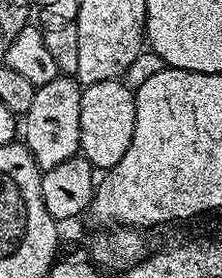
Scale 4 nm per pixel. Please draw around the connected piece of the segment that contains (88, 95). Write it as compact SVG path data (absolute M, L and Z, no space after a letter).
M104 80L97 84L82 87L81 96L81 136L79 148L82 157L91 163L96 171L106 172L112 170L129 152L129 143L133 140L133 124L135 123L135 92L128 88L122 80Z

